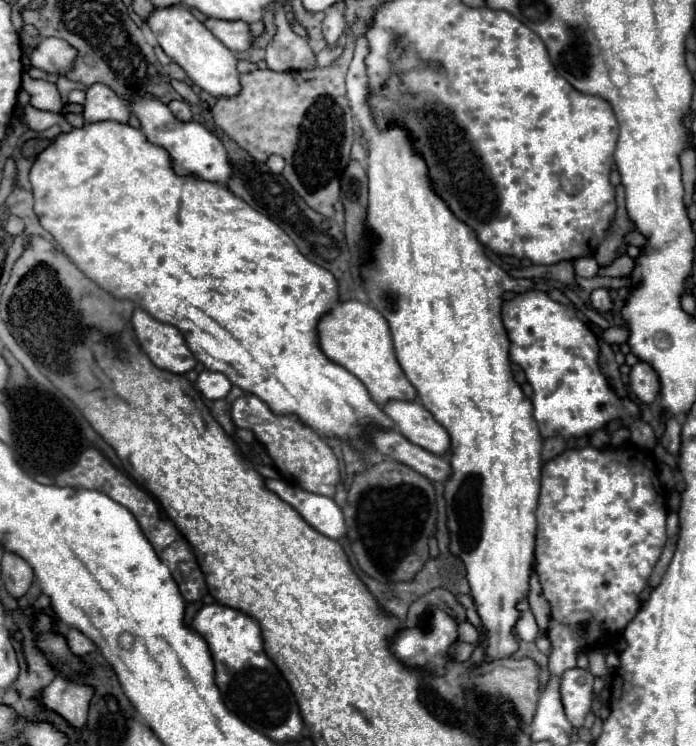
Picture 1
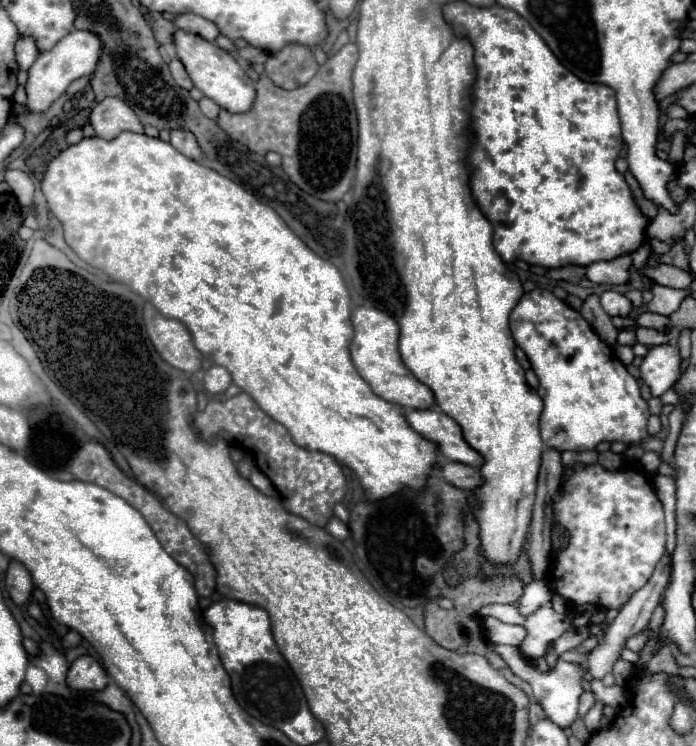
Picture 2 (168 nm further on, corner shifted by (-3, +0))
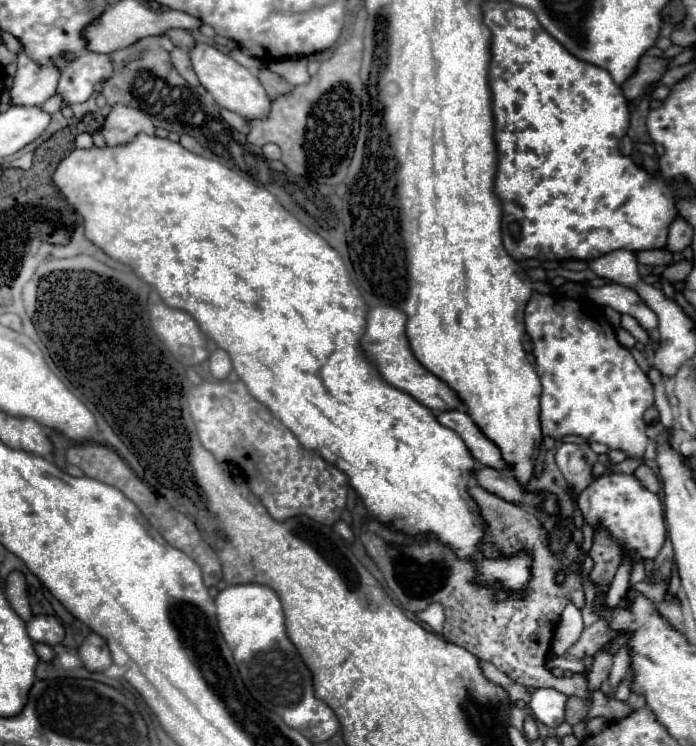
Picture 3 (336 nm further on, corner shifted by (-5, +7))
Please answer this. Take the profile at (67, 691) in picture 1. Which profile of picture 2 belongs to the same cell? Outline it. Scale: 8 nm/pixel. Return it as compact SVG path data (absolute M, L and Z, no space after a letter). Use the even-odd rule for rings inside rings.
M80 656L72 662L68 672L68 686L90 692L90 690L102 690L106 684L108 674L92 656Z

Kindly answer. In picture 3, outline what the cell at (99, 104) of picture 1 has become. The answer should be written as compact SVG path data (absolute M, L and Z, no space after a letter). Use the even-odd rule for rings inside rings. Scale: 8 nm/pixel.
M114 105L106 115L102 135L106 145L122 145L134 139L138 133L154 135L154 125L140 109L130 109L126 105Z

